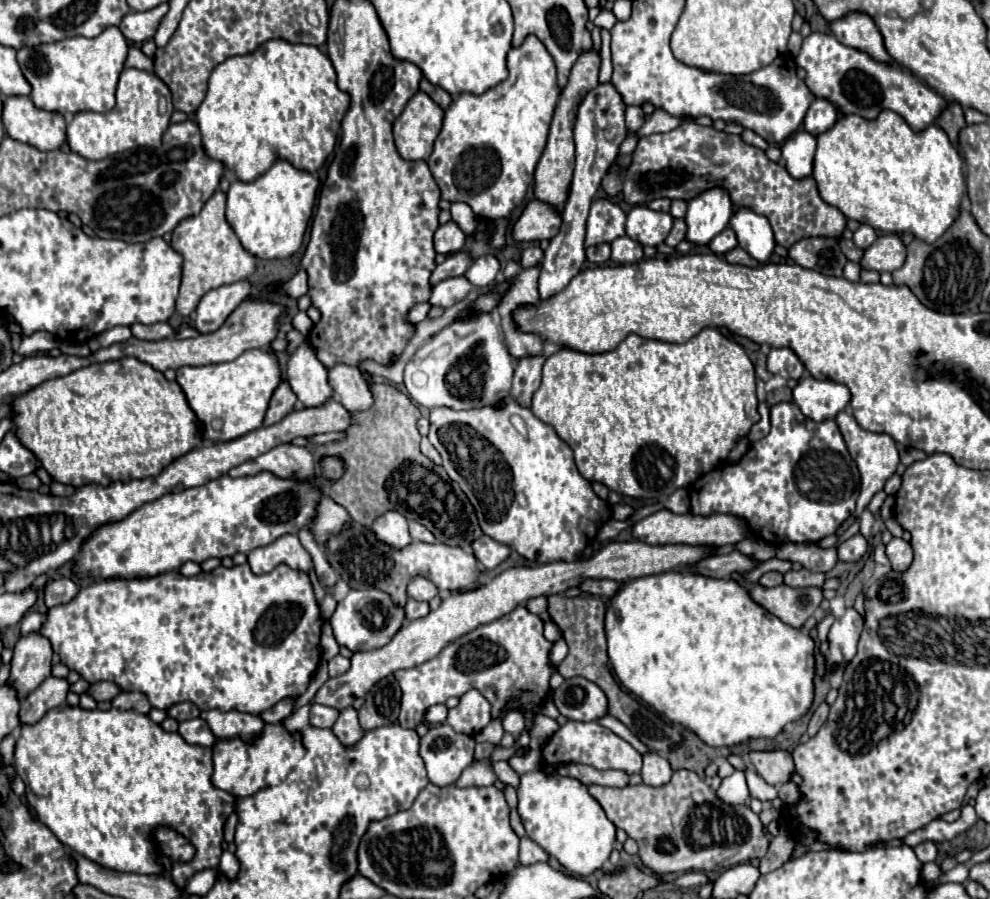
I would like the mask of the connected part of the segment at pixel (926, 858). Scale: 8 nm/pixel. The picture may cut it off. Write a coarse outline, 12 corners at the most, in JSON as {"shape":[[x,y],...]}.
{"shape":[[926,841],[914,849],[922,863],[936,861],[936,843]]}

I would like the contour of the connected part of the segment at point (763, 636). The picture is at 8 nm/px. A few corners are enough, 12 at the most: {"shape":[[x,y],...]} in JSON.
{"shape":[[734,579],[620,585],[630,693],[712,747],[776,737],[814,641]]}

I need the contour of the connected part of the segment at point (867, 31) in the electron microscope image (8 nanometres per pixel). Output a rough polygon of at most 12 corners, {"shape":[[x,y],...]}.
{"shape":[[868,15],[832,21],[836,39],[894,65]]}

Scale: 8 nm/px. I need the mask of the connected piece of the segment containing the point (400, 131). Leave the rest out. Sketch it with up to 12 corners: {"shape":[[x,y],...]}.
{"shape":[[418,91],[394,121],[400,157],[428,161],[444,111]]}

